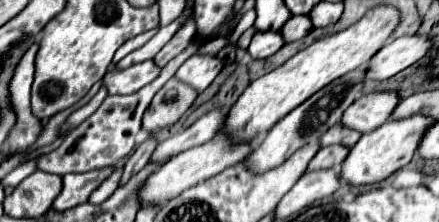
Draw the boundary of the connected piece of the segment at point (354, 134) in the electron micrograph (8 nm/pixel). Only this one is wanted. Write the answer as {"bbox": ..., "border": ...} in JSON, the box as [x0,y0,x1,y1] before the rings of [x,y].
{"bbox":[320,125,362,149],"border":[[[334,125],[332,129],[328,129],[322,137],[320,137],[320,149],[328,147],[328,145],[344,145],[344,147],[352,147],[362,135],[358,131],[352,129],[344,129],[342,125]]]}

